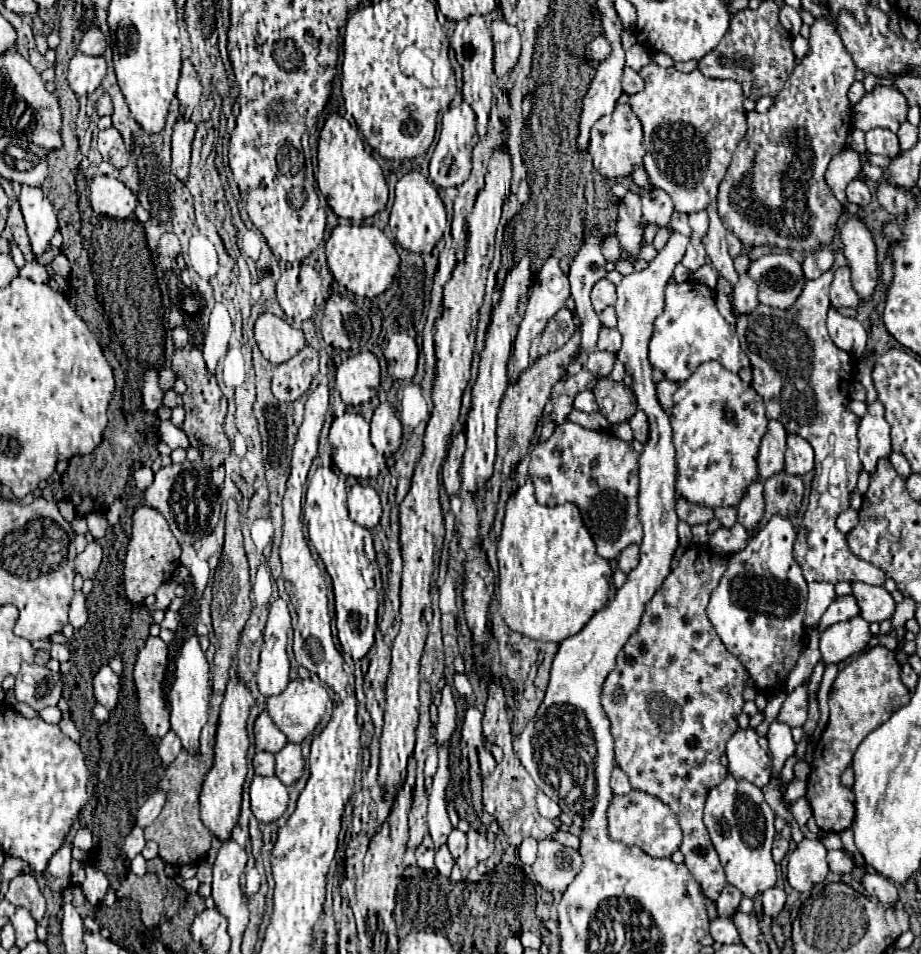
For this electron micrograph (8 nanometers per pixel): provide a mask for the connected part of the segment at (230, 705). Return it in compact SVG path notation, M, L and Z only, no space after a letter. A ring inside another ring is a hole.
M230 678L224 694L224 702L220 706L218 730L216 730L216 744L214 744L214 762L204 778L204 786L200 792L200 818L216 834L220 840L228 840L232 826L238 822L240 816L240 802L242 802L242 786L246 780L246 754L248 754L248 734L246 734L246 720L254 698L246 684L240 678Z

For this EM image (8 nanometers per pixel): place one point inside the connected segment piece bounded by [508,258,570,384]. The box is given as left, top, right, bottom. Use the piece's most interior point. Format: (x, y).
(550, 292)

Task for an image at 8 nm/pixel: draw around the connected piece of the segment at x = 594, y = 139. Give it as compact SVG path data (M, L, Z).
M616 104L614 112L608 116L602 116L590 130L590 146L588 152L594 160L594 168L606 176L630 176L636 166L642 164L644 146L642 146L642 124L638 116L632 112L628 104Z

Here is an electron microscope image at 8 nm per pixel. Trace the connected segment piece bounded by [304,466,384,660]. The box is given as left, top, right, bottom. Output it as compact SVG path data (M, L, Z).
M318 466L310 476L304 504L304 520L308 522L310 544L320 554L334 584L336 596L336 628L338 640L346 654L360 660L374 644L378 594L384 592L372 534L348 516L346 484L340 472L330 466Z

